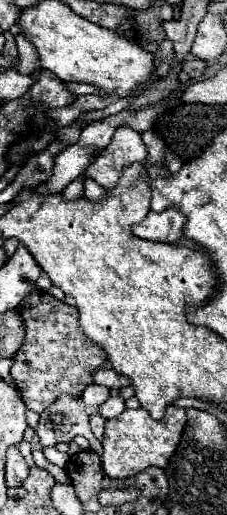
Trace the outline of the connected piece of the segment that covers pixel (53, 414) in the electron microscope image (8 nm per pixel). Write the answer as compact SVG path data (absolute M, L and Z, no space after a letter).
M58 396L52 408L46 408L40 414L36 434L42 446L56 446L60 442L72 442L72 438L80 434L92 444L92 450L101 456L103 448L98 442L94 442L96 438L90 430L88 420L90 416L80 396Z

